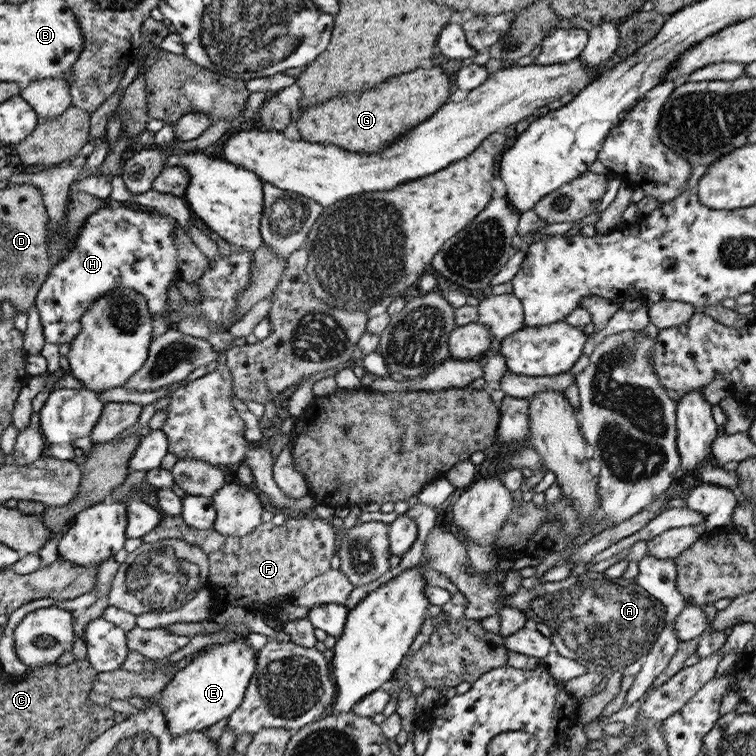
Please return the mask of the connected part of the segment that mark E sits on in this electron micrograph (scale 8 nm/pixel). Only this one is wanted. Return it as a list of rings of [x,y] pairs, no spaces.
[[[244,637],[232,640],[227,644],[210,644],[210,646],[202,648],[193,656],[194,659],[190,663],[186,664],[182,670],[176,671],[172,680],[158,694],[156,700],[162,712],[167,715],[172,735],[186,735],[194,731],[206,732],[210,726],[222,718],[234,714],[242,706],[243,700],[246,698],[247,687],[250,686],[251,678],[255,676],[258,666],[258,654],[254,648],[250,648],[250,644]]]

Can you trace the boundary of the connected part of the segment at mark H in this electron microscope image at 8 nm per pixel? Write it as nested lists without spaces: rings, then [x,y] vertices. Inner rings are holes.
[[[104,199],[104,206],[93,212],[80,227],[80,236],[74,246],[70,248],[70,254],[60,264],[55,264],[54,270],[48,275],[46,282],[40,287],[36,295],[35,306],[40,315],[42,332],[45,342],[64,344],[72,342],[76,335],[83,330],[83,316],[87,314],[88,308],[95,304],[108,291],[116,290],[116,287],[132,287],[134,291],[140,292],[149,303],[148,308],[158,319],[166,310],[166,292],[172,284],[172,276],[176,272],[176,256],[178,248],[174,246],[174,225],[176,221],[164,213],[152,208],[150,212],[144,212],[142,208],[132,208],[122,202]]]

